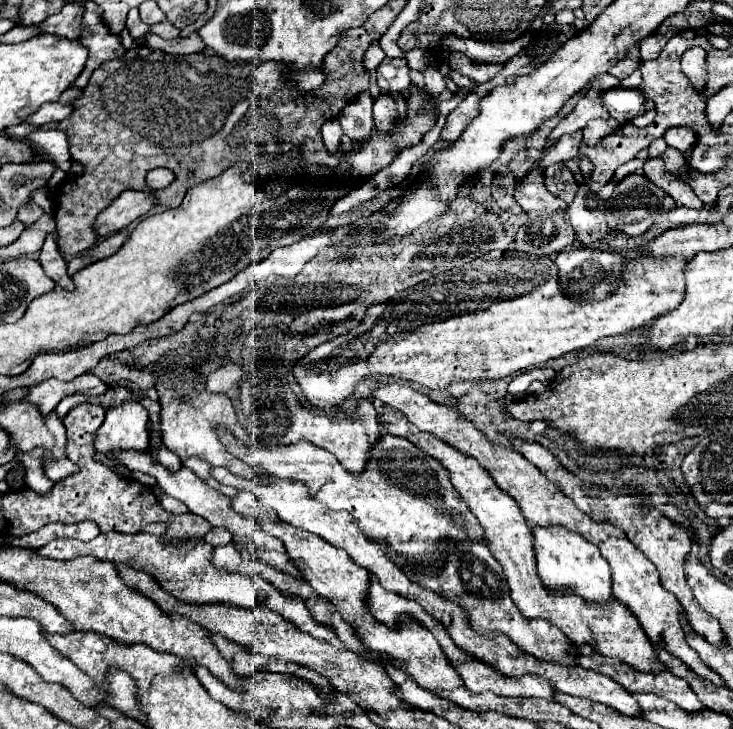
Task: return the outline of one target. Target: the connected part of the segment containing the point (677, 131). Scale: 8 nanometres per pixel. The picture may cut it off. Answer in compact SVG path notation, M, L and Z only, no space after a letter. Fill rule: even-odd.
M677 126L677 128L669 128L669 130L663 134L663 140L665 140L669 146L685 152L685 150L691 150L691 148L695 146L697 134L695 134L693 128L689 128L689 126Z

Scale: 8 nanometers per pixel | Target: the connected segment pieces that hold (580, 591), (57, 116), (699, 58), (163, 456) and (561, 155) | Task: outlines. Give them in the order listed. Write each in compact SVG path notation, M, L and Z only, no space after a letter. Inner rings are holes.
M537 526L537 528L533 528L533 536L535 536L535 552L537 552L537 572L539 572L539 578L545 588L549 588L553 592L573 592L589 604L607 604L609 600L613 600L611 566L607 564L607 560L599 554L599 550L591 542L587 542L583 536L579 536L575 532L567 532L565 528L555 528L555 526L547 526L547 528Z
M67 88L61 96L59 102L47 102L43 104L37 112L33 112L31 116L27 116L25 122L29 124L35 124L35 126L43 126L47 122L59 122L59 120L65 120L69 114L71 114L71 104L75 100L75 96L79 96L81 90L75 90L75 88Z
M689 48L681 58L681 70L687 74L689 82L701 92L703 84L707 82L707 70L705 70L705 50L703 48Z
M161 444L159 450L157 450L157 462L159 462L161 466L165 466L167 470L171 470L171 472L177 472L177 470L181 468L179 458L177 458L173 452L167 452L167 448L163 448L163 444Z
M561 138L555 146L551 146L547 150L547 156L543 158L543 168L551 166L551 164L557 164L557 162L567 162L567 160L573 160L579 156L579 144L581 144L581 138Z

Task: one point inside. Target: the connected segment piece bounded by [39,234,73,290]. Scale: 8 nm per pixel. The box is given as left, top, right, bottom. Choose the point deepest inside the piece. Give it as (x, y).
(49, 257)

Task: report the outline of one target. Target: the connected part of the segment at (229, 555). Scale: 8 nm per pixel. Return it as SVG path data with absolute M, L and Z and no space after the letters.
M233 544L217 546L213 550L213 564L217 564L217 568L227 568L227 570L239 572L239 568L241 568L239 552L233 548Z

